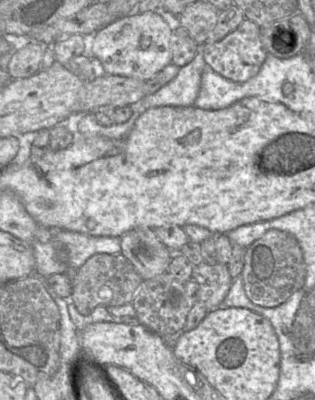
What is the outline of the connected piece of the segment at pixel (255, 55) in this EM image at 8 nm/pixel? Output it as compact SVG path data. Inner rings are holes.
M248 19L243 20L234 31L220 41L205 43L200 47L206 67L209 67L225 79L236 83L244 83L255 77L268 55L261 41L260 27Z

